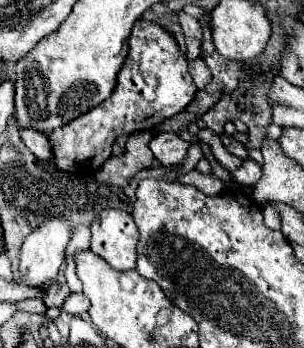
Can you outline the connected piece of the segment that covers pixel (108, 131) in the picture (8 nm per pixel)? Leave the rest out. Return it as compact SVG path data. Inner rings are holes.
M139 19L129 37L127 63L123 65L123 71L119 71L117 87L111 93L111 99L105 99L101 105L79 115L65 127L55 129L55 133L45 133L57 169L85 175L95 173L111 157L111 145L119 135L155 129L155 125L163 123L167 117L183 111L196 93L197 87L189 73L187 59L175 37L157 23Z

